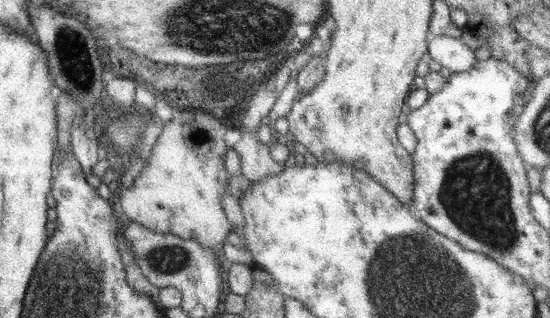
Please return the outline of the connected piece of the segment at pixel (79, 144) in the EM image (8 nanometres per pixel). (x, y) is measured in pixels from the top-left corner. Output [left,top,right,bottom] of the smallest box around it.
[71,112,99,175]

